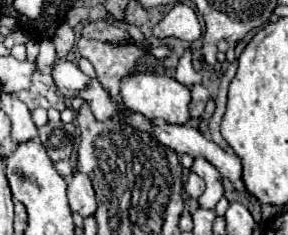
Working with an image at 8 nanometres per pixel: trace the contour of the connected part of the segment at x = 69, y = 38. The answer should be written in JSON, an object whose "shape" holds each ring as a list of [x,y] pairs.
{"shape":[[[63,23],[55,31],[53,45],[55,45],[55,51],[57,51],[59,57],[65,57],[73,49],[73,45],[75,45],[75,31],[73,31],[73,27],[69,27],[69,23]]]}

